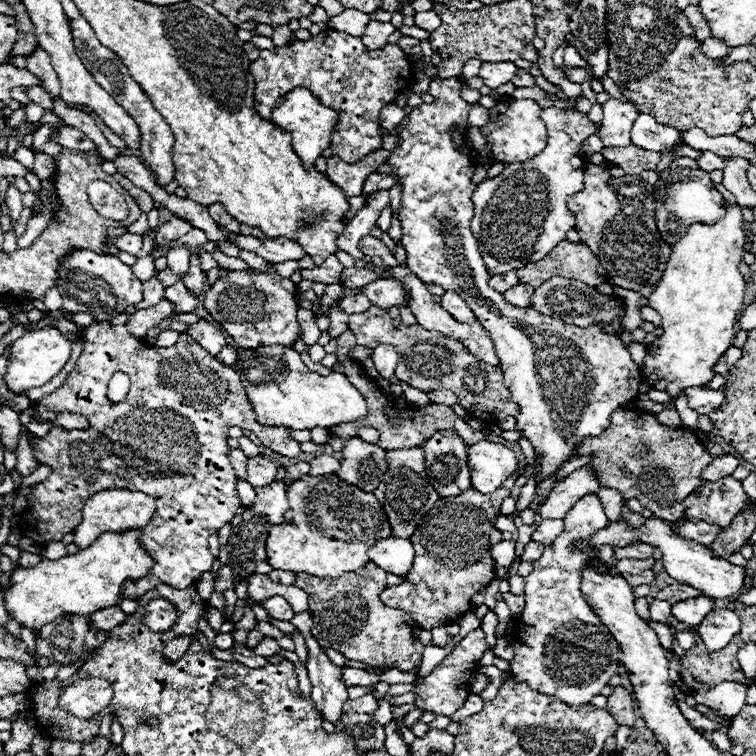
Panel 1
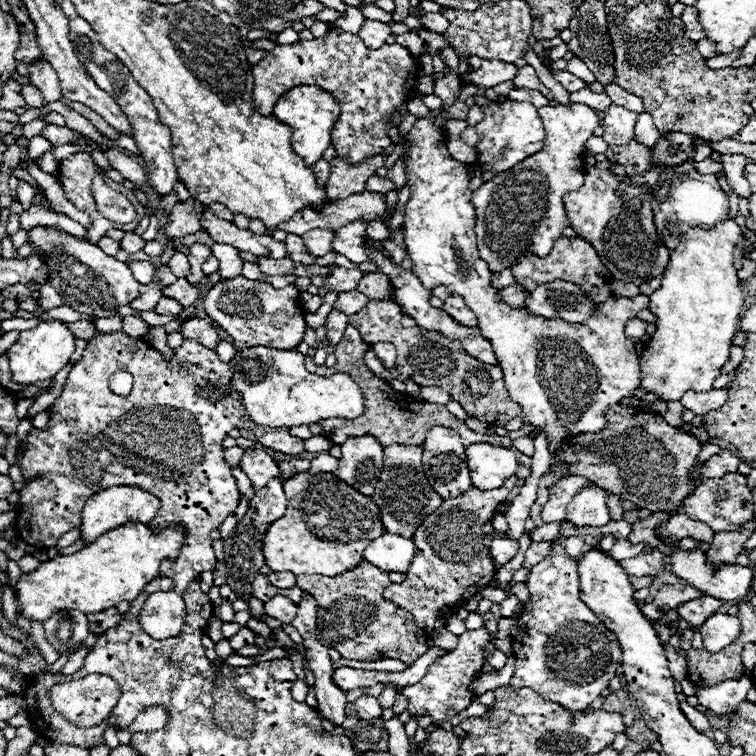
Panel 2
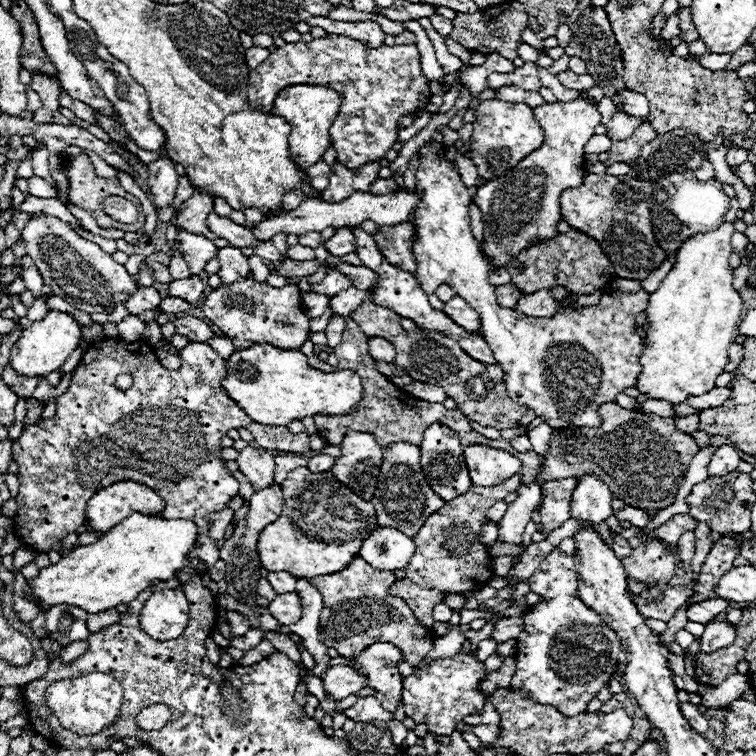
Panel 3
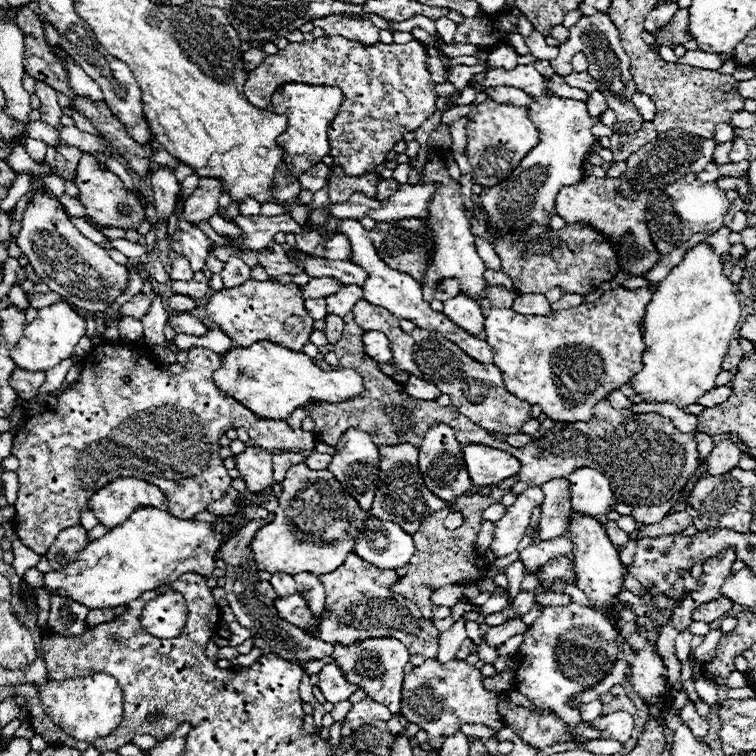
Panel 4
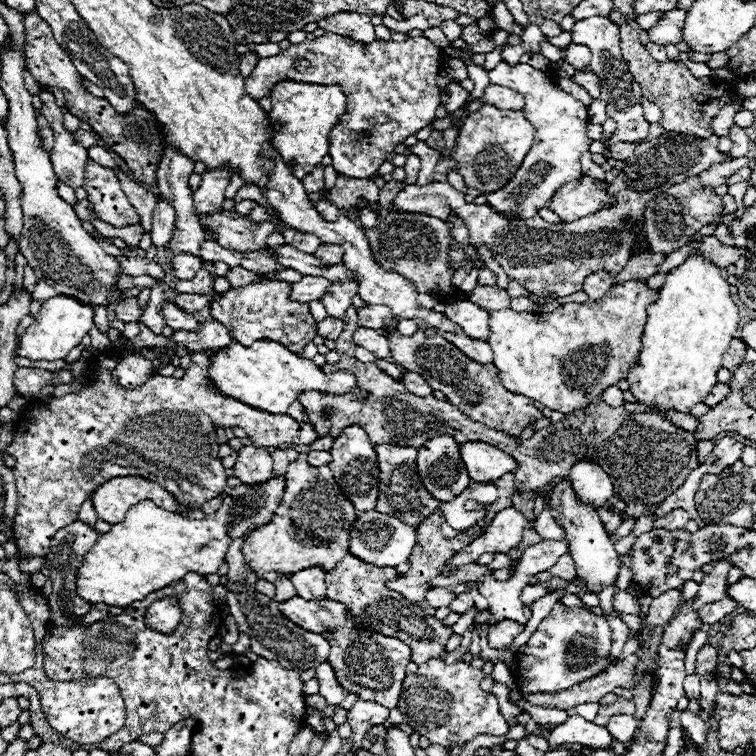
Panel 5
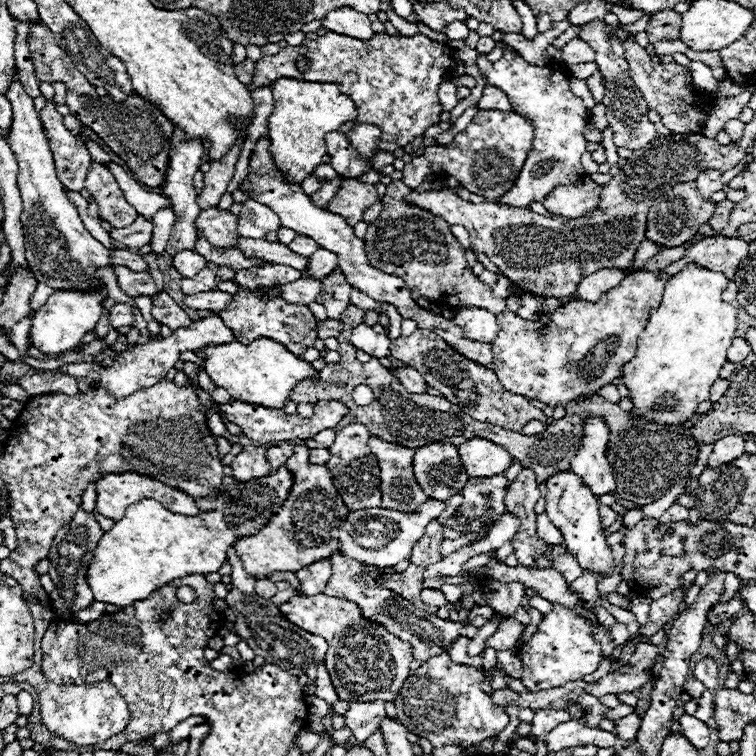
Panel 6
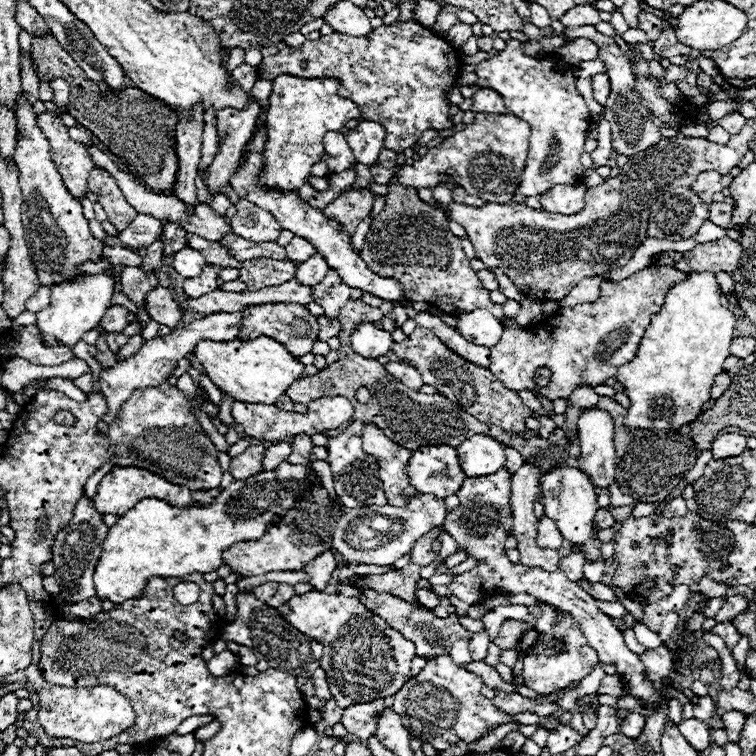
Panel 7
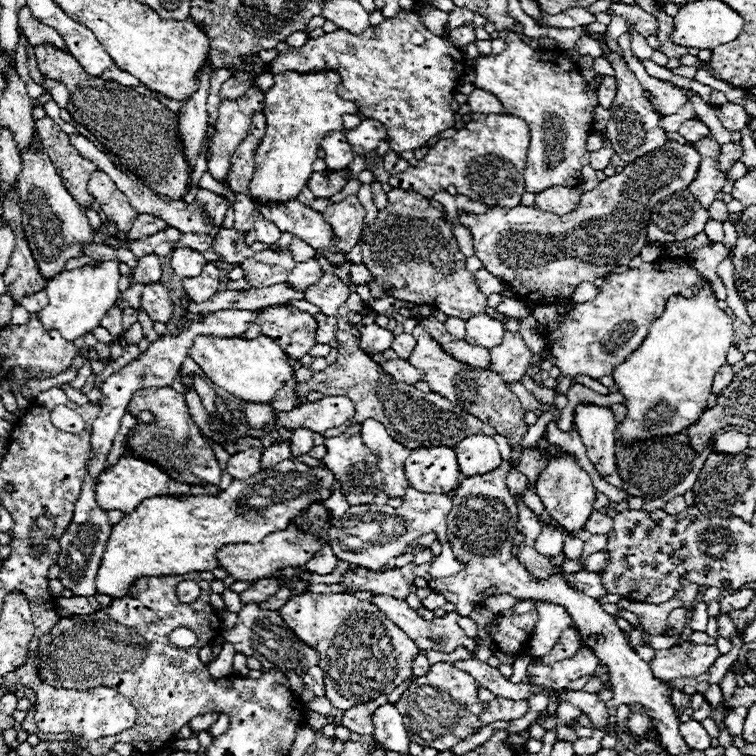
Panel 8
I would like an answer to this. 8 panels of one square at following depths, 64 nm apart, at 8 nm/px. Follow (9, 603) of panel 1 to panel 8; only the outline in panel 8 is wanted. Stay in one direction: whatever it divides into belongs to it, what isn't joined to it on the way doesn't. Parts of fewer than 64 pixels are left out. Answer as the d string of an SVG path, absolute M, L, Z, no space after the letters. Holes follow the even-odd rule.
M282 460L270 470L260 470L246 480L234 480L226 490L216 496L154 496L144 500L134 512L126 514L118 524L112 526L112 534L106 542L106 552L96 576L96 588L100 594L122 598L128 586L140 576L172 576L188 572L206 572L218 566L216 552L228 544L260 542L274 530L284 530L290 522L302 514L314 502L326 502L330 492L342 488L342 482L324 466L306 466L302 462Z

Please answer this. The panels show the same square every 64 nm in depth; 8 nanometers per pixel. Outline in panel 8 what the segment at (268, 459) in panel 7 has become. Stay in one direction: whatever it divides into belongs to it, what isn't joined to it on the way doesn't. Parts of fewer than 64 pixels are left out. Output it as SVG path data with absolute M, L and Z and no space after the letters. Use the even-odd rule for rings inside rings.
M272 444L272 446L264 448L260 466L262 466L262 468L272 468L272 466L276 466L278 462L288 460L290 456L292 456L292 454L290 454L290 446L288 446L288 444Z

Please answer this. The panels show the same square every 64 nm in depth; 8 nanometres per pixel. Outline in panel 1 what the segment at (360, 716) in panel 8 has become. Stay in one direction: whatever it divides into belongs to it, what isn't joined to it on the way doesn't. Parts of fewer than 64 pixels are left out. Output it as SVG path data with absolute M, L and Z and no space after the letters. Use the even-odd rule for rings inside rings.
M364 694L362 698L356 698L356 700L346 700L344 708L342 708L346 714L350 712L358 712L358 714L374 714L378 710L378 698L374 698L372 694Z

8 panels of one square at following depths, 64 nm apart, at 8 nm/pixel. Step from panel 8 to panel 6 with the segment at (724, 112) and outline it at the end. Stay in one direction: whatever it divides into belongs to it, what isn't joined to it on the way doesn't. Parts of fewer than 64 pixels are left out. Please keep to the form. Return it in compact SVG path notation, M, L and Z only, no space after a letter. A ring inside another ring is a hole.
M734 118L734 120L728 120L726 122L726 126L724 126L724 130L730 134L730 138L732 140L740 140L742 138L742 132L744 132L744 122L740 122L738 118Z

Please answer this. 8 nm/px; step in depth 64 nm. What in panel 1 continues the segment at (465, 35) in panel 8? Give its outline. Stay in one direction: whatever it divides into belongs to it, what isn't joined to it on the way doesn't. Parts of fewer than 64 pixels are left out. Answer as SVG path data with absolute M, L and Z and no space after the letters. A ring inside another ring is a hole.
M418 12L414 14L414 20L416 20L416 26L422 28L422 30L428 30L428 32L434 32L438 26L442 26L442 20L436 12Z

